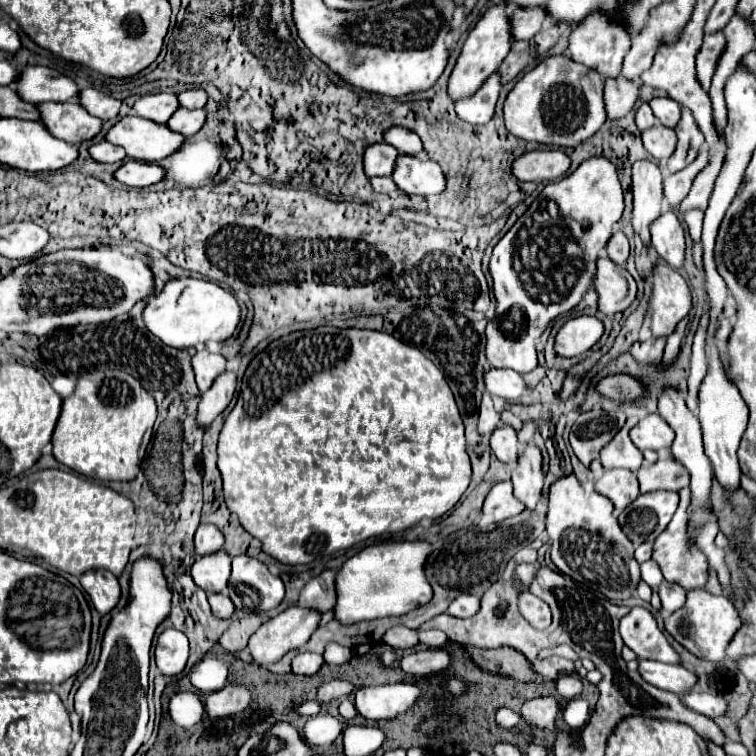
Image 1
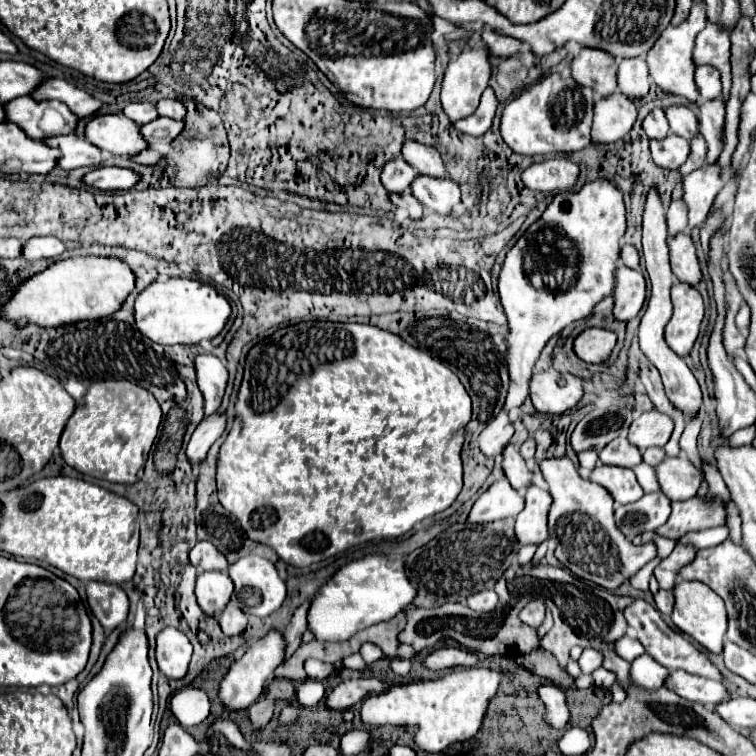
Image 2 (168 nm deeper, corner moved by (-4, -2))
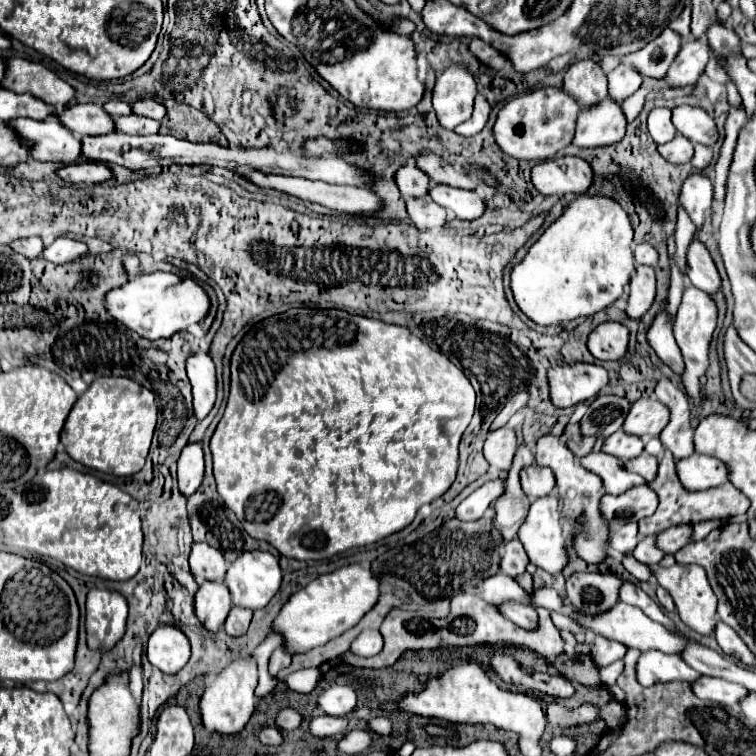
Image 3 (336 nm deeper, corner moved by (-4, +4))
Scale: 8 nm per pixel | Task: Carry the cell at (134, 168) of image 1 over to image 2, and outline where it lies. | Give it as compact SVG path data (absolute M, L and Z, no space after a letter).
M99 167L87 173L83 181L89 187L101 189L101 191L119 191L119 189L133 189L141 181L141 175L125 167Z

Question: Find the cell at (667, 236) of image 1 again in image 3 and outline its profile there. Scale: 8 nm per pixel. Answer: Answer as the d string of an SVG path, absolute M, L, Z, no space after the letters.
M693 241L689 245L689 253L687 253L687 273L689 273L689 279L691 283L709 293L709 295L715 295L719 289L721 289L721 277L719 277L719 271L707 251L707 247L699 241Z

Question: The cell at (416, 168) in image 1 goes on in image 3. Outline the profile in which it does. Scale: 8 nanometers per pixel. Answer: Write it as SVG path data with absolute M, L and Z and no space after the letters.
M439 187L431 189L431 199L445 207L447 211L457 213L461 219L475 221L485 213L485 201L475 191L463 191L455 187Z

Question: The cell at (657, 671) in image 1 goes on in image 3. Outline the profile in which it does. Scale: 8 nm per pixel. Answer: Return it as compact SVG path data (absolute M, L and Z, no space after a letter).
M717 677L697 679L693 683L693 691L695 691L695 695L699 695L699 699L709 699L715 703L725 703L725 705L735 705L745 695L749 695L749 691L743 685L729 683L725 679L717 679Z

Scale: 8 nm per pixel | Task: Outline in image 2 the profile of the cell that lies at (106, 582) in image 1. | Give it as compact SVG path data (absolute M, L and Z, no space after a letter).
M103 581L87 583L87 603L101 621L105 633L111 633L117 625L121 625L129 611L129 601L123 587Z

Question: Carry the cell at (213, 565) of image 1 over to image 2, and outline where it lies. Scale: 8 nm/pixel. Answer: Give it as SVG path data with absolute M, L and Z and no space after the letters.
M203 571L197 575L195 595L199 607L207 615L217 617L229 603L231 593L233 593L233 581L227 571Z

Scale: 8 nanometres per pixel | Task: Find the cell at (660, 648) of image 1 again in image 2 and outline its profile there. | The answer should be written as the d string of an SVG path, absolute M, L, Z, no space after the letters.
M637 599L633 605L629 605L625 609L625 619L629 623L629 627L633 627L635 631L635 637L639 639L639 643L645 647L645 653L649 653L657 663L661 663L665 669L669 671L675 671L675 669L683 669L687 673L695 673L695 675L701 675L701 677L707 677L707 679L717 679L721 681L721 675L719 675L719 669L689 641L685 639L679 631L671 629L659 615L659 611L649 605L647 601L643 599Z

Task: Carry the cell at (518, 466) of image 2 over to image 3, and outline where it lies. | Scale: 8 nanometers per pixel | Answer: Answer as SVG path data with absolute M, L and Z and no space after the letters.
M539 465L525 467L521 471L521 487L531 501L539 497L547 497L555 489L553 471L549 467L539 467Z

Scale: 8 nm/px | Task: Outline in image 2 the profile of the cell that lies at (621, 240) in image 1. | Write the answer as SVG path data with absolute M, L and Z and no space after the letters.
M623 245L619 257L621 257L621 261L623 261L627 267L639 269L639 255L637 255L637 249L635 249L633 245Z

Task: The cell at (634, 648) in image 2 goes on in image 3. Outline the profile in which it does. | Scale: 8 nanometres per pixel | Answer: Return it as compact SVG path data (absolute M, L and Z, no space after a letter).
M595 637L591 647L595 647L595 661L599 667L607 667L607 665L623 659L627 653L627 647L623 647L623 643L609 641L603 637Z

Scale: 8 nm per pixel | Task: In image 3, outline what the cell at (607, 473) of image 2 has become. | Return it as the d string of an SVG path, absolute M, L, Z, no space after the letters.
M603 451L601 453L589 453L589 455L581 457L579 461L581 461L581 465L585 469L589 469L591 473L595 473L595 475L601 477L603 491L609 493L609 495L621 495L629 487L645 483L645 479L641 475L629 473L623 467L621 459L617 459L613 455L607 455Z

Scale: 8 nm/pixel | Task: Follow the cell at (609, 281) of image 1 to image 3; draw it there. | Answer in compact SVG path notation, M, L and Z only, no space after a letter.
M637 267L637 273L631 279L631 293L629 293L629 305L627 315L631 319L641 319L649 307L655 301L655 269L653 267Z

